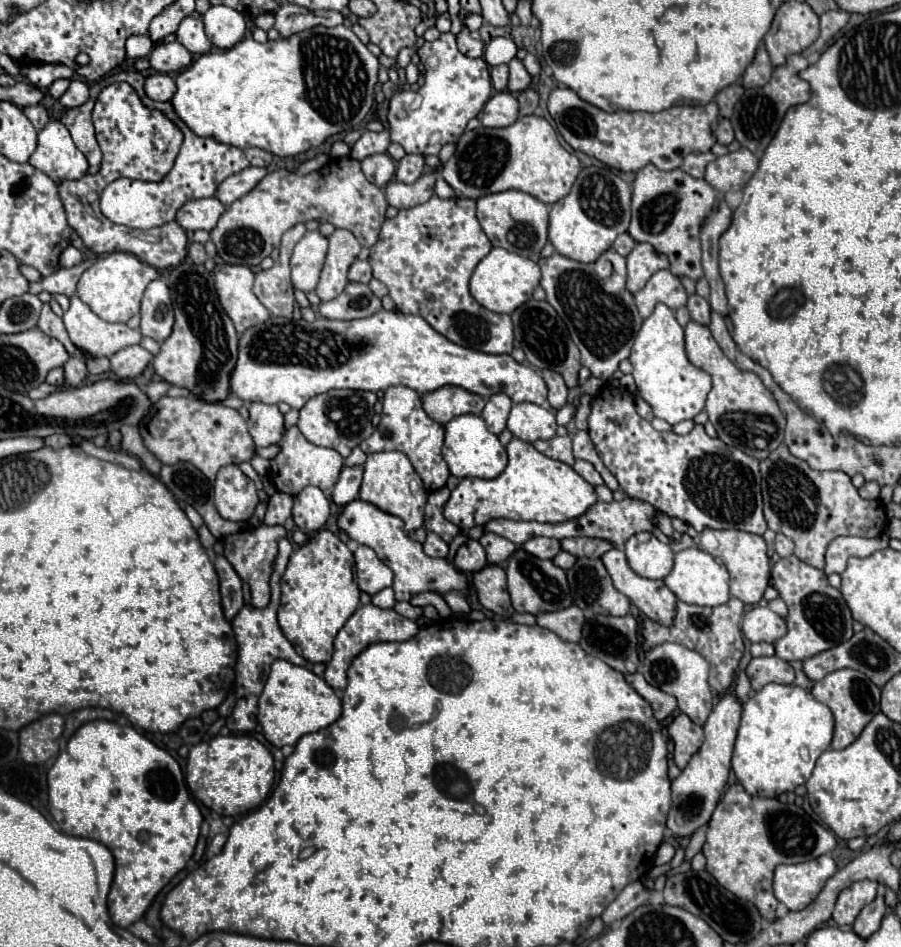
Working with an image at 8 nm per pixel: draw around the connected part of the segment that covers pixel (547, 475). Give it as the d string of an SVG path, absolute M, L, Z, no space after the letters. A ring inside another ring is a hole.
M512 438L508 448L506 470L492 480L464 478L450 494L444 506L444 516L462 530L482 526L494 518L508 520L534 520L534 522L568 522L582 516L592 504L598 502L598 494L592 484L578 476L572 466L552 460L540 454L532 444Z

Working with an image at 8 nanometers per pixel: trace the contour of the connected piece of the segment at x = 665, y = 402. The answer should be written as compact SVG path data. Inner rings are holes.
M658 304L650 318L644 320L630 354L634 366L634 380L640 396L652 406L656 418L666 420L668 424L678 424L682 420L694 418L704 410L706 396L712 388L710 376L698 370L686 356L684 350L684 328L678 324L674 310L664 304Z

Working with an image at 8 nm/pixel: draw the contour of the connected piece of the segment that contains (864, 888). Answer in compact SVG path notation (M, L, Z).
M860 880L844 888L838 896L838 902L832 914L834 922L838 926L852 926L858 912L876 898L876 892L878 892L878 882L874 880Z

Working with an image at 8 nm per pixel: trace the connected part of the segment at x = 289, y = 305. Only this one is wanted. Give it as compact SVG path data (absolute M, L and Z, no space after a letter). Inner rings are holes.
M296 224L282 236L280 258L270 270L256 274L254 294L268 308L272 316L292 318L294 314L294 288L290 282L290 258L298 240L304 236L304 224Z

